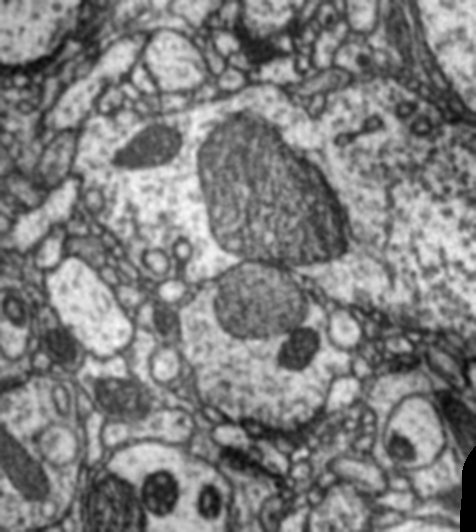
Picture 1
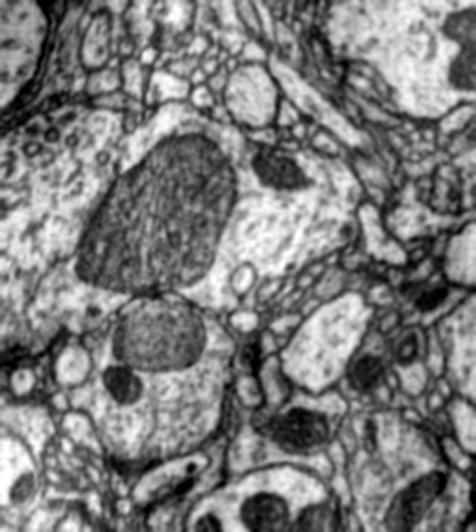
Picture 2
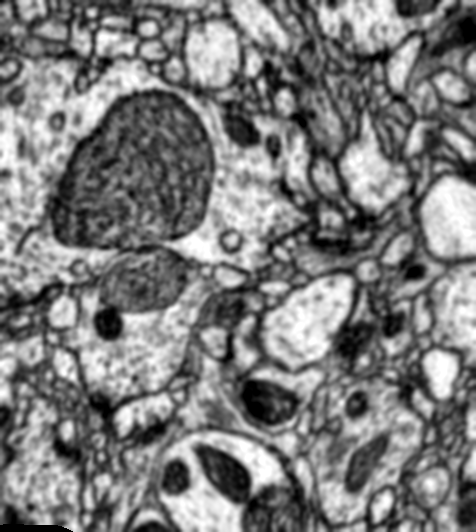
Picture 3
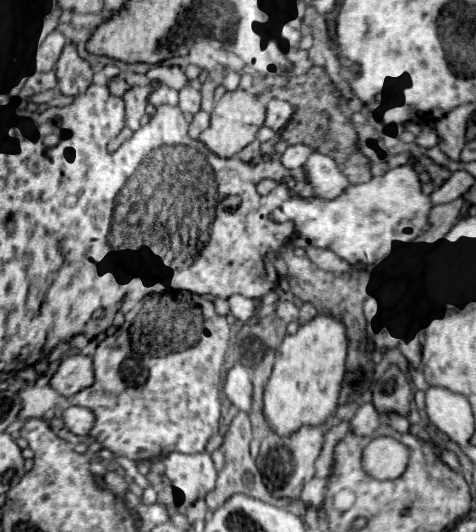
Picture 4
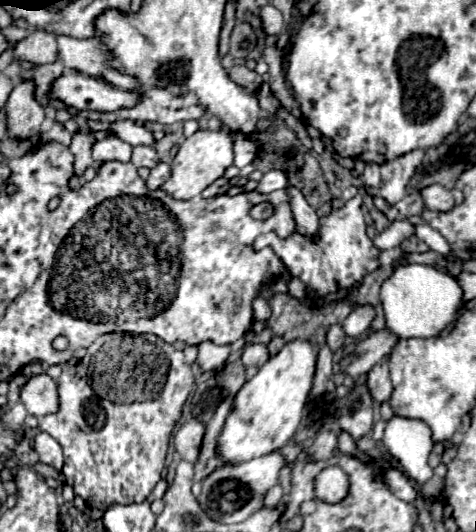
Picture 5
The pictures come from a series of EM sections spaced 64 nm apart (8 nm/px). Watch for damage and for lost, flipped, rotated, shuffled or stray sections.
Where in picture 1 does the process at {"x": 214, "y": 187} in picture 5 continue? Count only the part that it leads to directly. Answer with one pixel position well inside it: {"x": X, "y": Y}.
{"x": 178, "y": 101}

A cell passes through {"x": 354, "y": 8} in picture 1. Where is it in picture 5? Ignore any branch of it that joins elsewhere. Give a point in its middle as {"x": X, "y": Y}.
{"x": 23, "y": 115}

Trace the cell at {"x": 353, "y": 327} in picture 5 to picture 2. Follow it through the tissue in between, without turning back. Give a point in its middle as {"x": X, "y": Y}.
{"x": 420, "y": 271}

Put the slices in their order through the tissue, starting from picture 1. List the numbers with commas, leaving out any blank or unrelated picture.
1, 2, 3, 5, 4

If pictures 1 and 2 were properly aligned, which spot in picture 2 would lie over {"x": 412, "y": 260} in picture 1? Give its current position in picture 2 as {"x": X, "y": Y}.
{"x": 12, "y": 280}

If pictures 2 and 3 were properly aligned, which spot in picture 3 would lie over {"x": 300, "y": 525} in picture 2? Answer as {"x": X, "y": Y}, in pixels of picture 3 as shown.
{"x": 262, "y": 502}

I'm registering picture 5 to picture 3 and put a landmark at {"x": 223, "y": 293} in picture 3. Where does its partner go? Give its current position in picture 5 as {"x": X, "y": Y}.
{"x": 209, "y": 378}

